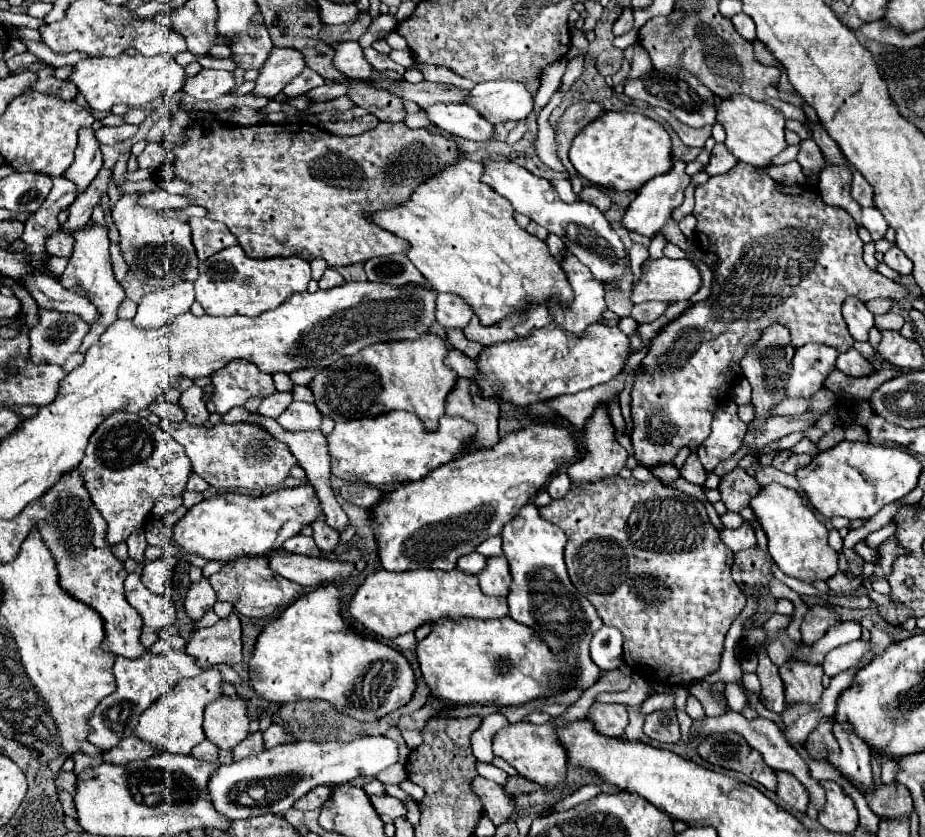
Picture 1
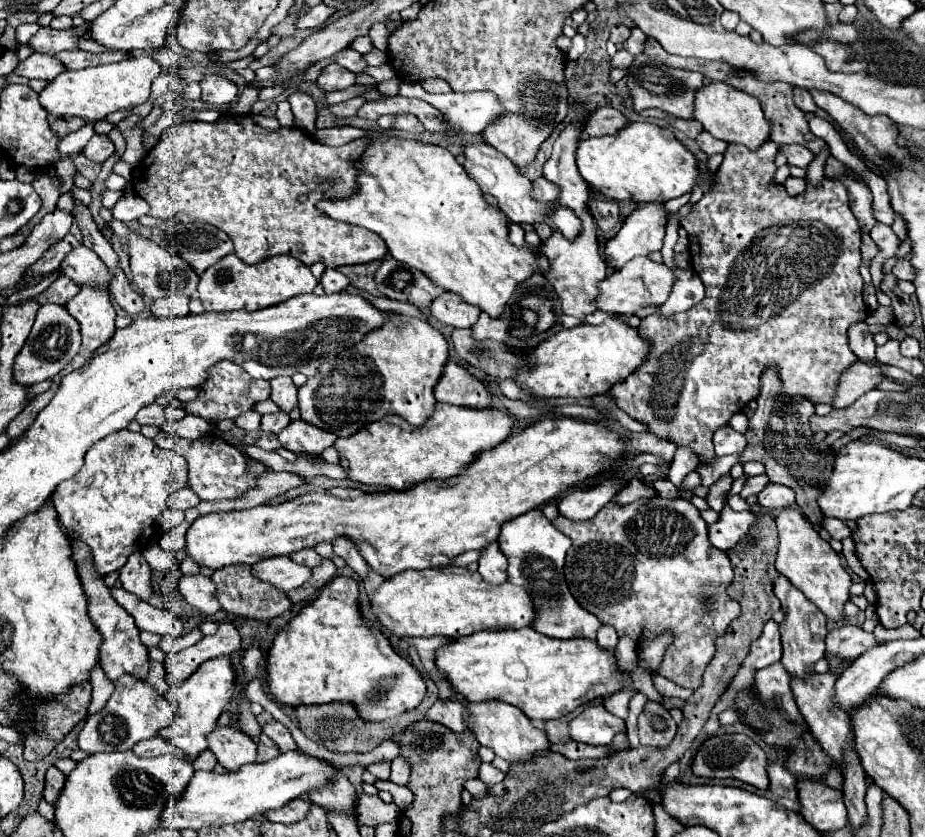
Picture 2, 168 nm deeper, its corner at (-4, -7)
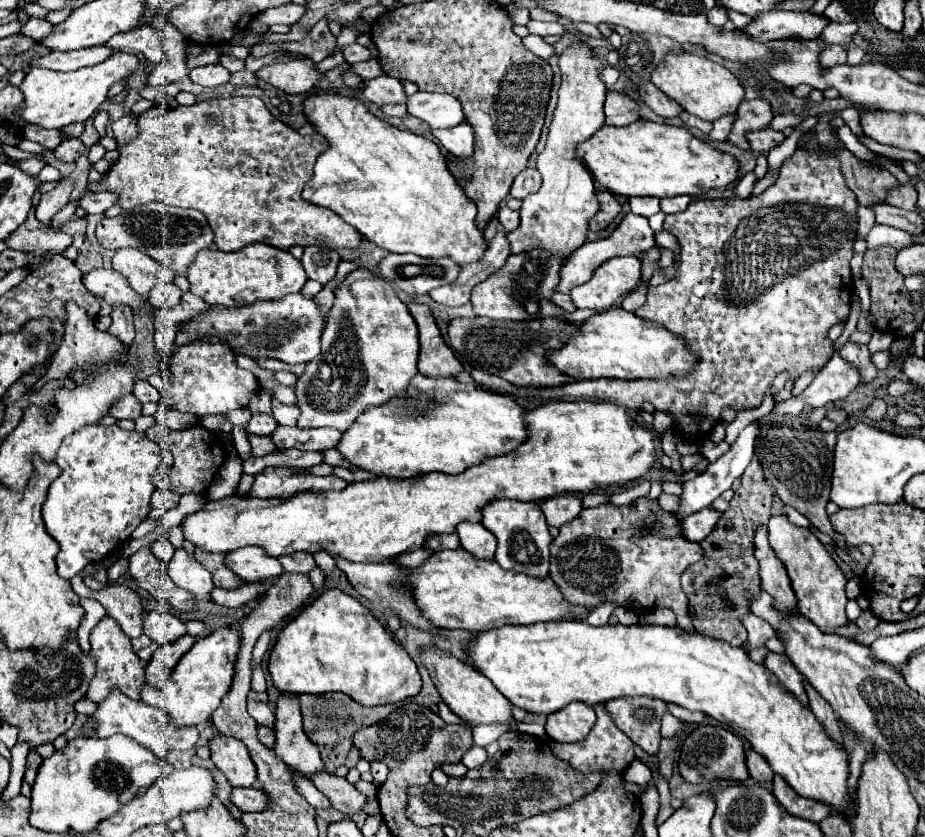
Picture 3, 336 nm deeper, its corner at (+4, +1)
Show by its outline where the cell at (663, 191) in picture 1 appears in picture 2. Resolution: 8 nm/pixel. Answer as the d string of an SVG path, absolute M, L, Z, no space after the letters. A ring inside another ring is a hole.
M642 205L634 209L622 229L606 241L604 257L610 267L620 269L624 263L638 255L648 255L662 249L666 229L666 213L662 205Z

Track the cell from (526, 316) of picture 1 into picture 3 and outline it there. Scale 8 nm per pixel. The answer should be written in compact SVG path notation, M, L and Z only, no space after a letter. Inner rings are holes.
M532 249L520 255L510 255L504 267L492 273L484 283L476 285L472 291L472 309L478 317L500 319L500 321L530 321L540 317L564 317L570 323L586 321L594 311L574 311L568 313L554 305L550 297L556 293L556 283L560 283L560 259L544 249Z

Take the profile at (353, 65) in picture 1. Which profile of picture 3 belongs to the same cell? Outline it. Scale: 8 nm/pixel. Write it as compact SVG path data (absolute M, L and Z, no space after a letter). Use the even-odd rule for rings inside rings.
M290 59L278 61L258 71L258 77L278 89L288 93L306 93L314 89L322 81L322 73L318 71L316 63L310 59Z

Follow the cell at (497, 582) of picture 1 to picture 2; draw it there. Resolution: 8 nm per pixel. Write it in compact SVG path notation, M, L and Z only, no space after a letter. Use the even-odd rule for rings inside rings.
M488 543L478 557L478 573L490 583L490 585L500 585L506 583L506 567L508 559L500 551L498 543Z

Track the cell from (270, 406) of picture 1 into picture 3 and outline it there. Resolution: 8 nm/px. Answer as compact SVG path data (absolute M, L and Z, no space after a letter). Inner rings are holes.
M256 413L256 415L252 415L250 423L246 425L246 431L254 433L254 435L270 435L276 427L278 427L278 423L276 423L274 415Z

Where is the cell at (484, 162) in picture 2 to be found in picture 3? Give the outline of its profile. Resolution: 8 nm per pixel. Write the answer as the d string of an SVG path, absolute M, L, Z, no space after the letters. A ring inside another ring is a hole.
M468 123L456 125L452 129L436 129L432 133L448 153L452 153L456 157L472 157L472 153L474 153L474 131Z

